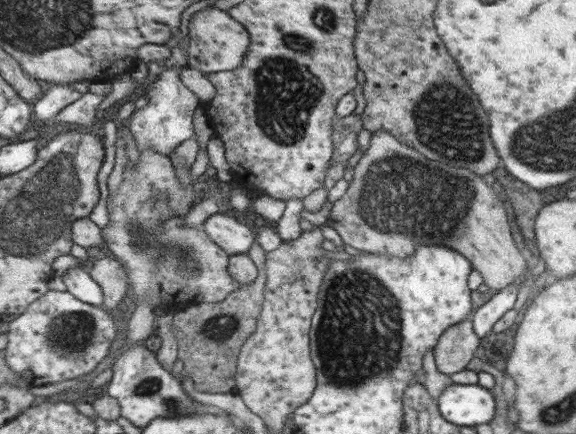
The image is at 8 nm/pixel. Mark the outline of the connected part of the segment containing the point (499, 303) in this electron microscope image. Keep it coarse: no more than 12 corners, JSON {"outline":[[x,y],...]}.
{"outline":[[508,285],[473,310],[472,329],[492,337],[494,322],[512,308],[516,285]]}

